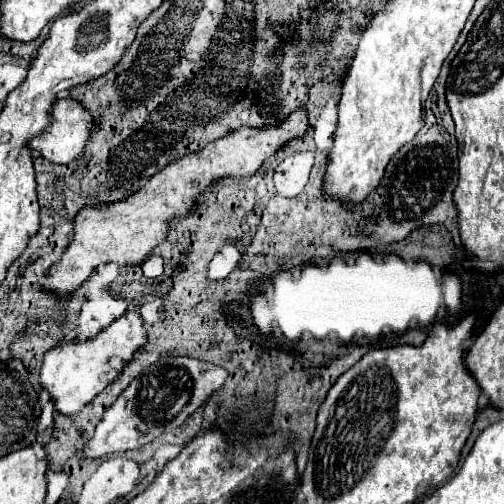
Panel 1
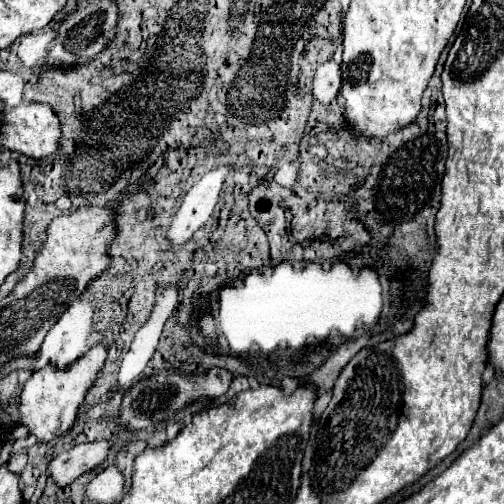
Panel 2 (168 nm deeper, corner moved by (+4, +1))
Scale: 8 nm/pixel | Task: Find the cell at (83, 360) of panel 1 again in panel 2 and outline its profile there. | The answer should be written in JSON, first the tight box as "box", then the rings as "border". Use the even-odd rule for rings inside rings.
{"box":[18,344,108,444],"border":[[[96,344],[90,348],[90,352],[84,358],[76,360],[70,370],[58,370],[48,364],[30,376],[30,380],[24,384],[24,390],[20,394],[18,410],[20,410],[20,424],[28,428],[28,434],[34,436],[38,444],[50,442],[72,428],[76,410],[82,404],[88,388],[94,384],[100,368],[104,366],[106,356],[108,356],[106,346]]]}

